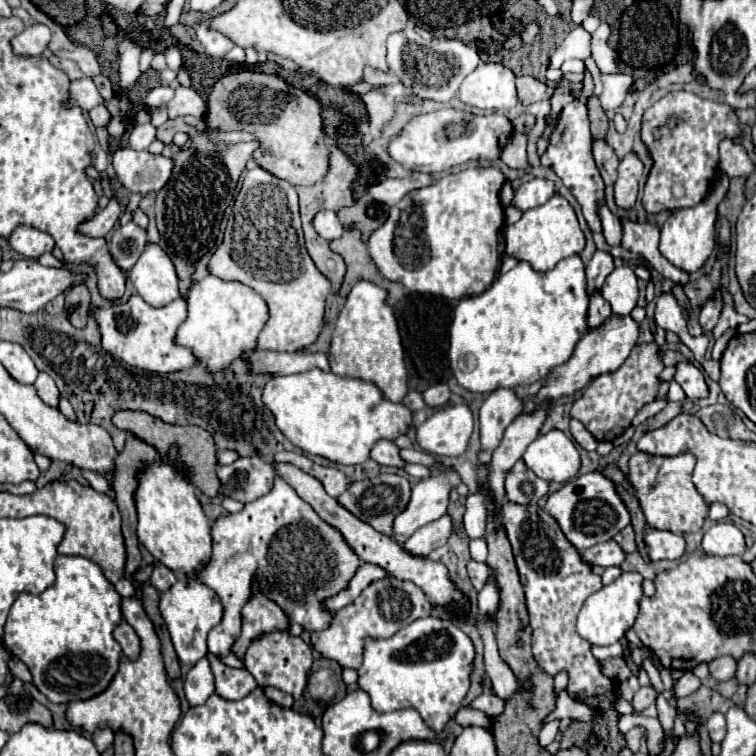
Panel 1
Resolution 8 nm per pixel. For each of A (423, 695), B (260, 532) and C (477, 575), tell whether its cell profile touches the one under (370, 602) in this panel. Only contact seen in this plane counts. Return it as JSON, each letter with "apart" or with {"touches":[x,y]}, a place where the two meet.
{"A":{"touches":[386,637]},"B":{"touches":[327,627]},"C":"apart"}

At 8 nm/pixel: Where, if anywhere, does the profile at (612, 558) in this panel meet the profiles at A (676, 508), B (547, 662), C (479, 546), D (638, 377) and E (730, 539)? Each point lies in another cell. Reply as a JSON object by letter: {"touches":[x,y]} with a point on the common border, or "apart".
{"A":"apart","B":{"touches":[583,561]},"C":"apart","D":"apart","E":"apart"}

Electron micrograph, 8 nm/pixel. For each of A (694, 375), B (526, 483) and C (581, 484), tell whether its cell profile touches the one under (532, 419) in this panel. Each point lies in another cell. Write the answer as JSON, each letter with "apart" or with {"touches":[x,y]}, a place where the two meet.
{"A":"apart","B":{"touches":[506,474]},"C":"apart"}

